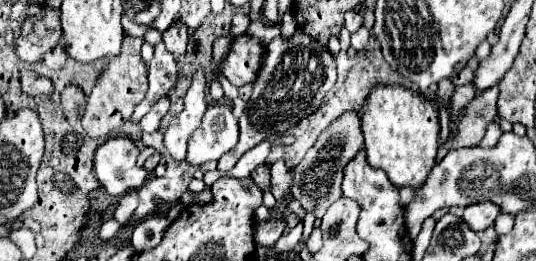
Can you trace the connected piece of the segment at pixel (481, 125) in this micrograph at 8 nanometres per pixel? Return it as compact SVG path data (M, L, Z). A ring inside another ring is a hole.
M490 87L478 93L468 103L468 109L464 109L462 121L458 125L458 137L456 139L450 137L450 141L438 149L438 163L450 149L476 147L482 141L486 127L496 119L496 101L498 101L498 87Z

